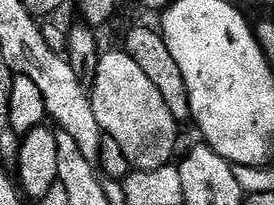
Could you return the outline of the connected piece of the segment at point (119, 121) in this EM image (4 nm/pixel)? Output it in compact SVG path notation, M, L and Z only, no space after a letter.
M124 49L106 50L100 56L91 86L91 98L101 130L123 148L130 168L150 171L174 162L179 121L171 117L171 109L167 109L159 89L155 89L147 73L139 69L139 65Z

